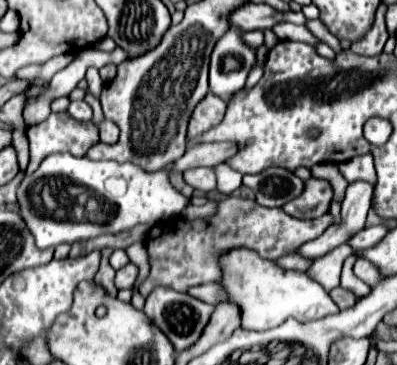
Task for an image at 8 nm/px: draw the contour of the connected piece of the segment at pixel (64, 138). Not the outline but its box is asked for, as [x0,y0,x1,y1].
[26,113,98,175]

